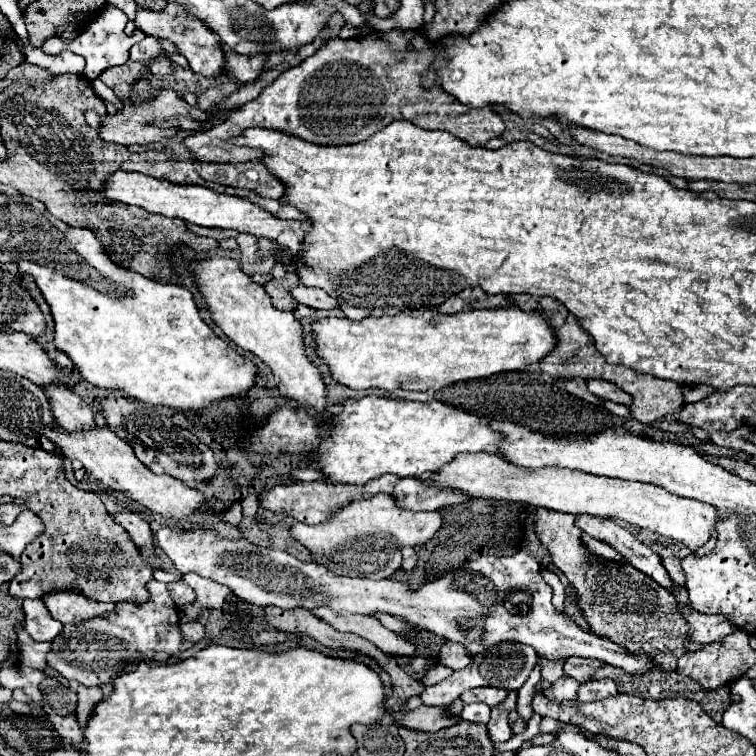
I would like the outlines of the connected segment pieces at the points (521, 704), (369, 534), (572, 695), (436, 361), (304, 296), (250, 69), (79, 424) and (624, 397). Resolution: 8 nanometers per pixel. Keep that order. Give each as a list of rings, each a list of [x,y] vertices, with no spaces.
[[[535,667],[527,679],[527,683],[517,691],[517,713],[521,715],[521,719],[527,723],[533,717],[533,709],[531,709],[531,701],[533,701],[533,691],[537,687],[537,683],[541,681],[541,667]]]
[[[379,493],[365,501],[353,501],[341,507],[333,521],[319,525],[291,525],[291,537],[297,539],[313,553],[313,563],[329,567],[335,575],[357,575],[357,577],[389,577],[401,565],[401,547],[427,543],[441,527],[441,515],[437,511],[405,511],[395,505],[395,499],[387,493]]]
[[[563,677],[554,682],[550,688],[543,689],[542,693],[547,695],[553,695],[549,699],[555,699],[556,701],[575,699],[577,695],[577,689],[579,689],[579,682],[571,677]]]
[[[519,307],[509,309],[465,309],[453,315],[411,315],[407,311],[395,317],[365,317],[351,321],[345,317],[323,317],[311,323],[311,335],[317,343],[315,355],[329,367],[333,381],[349,389],[405,389],[405,391],[439,391],[457,381],[481,379],[505,371],[521,371],[531,363],[541,361],[555,347],[553,331],[541,311],[525,313]]]
[[[297,285],[291,293],[291,297],[305,307],[311,309],[335,309],[335,299],[331,299],[325,291],[315,289],[315,287],[305,287],[305,285]]]
[[[223,49],[223,53],[225,53],[225,67],[223,67],[225,75],[237,79],[239,83],[255,81],[267,61],[267,55],[247,55],[245,57],[245,55],[227,51],[227,49]]]
[[[49,385],[41,387],[53,407],[53,417],[57,419],[57,425],[67,431],[87,431],[95,427],[93,411],[87,403],[81,401],[79,395],[75,395],[65,385]]]
[[[591,379],[591,381],[587,381],[587,387],[593,395],[597,395],[601,399],[609,399],[609,401],[615,401],[621,405],[631,405],[631,395],[621,391],[617,385],[613,385],[605,379]]]

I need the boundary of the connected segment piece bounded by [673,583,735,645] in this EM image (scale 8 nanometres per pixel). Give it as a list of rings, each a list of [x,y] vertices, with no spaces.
[[[673,583],[673,595],[675,595],[675,601],[681,603],[679,611],[689,625],[689,635],[687,635],[689,641],[697,641],[697,643],[707,645],[707,643],[713,643],[713,641],[721,641],[729,633],[733,633],[735,625],[727,617],[723,617],[723,615],[703,615],[703,613],[693,611],[689,607],[685,587]]]

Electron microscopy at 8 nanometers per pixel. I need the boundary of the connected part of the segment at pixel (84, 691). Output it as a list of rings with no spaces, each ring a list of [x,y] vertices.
[[[79,685],[79,689],[77,689],[77,719],[79,719],[81,727],[91,717],[95,703],[101,701],[101,699],[103,699],[101,687],[85,687],[85,685]]]

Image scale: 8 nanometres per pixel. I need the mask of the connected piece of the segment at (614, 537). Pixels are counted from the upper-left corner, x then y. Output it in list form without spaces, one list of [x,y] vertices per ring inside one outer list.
[[[577,515],[575,523],[577,523],[577,527],[581,531],[585,531],[591,537],[601,539],[601,541],[609,543],[613,549],[617,549],[635,569],[639,569],[641,573],[649,575],[659,585],[663,585],[665,589],[669,589],[671,577],[667,575],[665,567],[661,565],[661,557],[651,547],[647,547],[645,543],[641,543],[639,539],[635,539],[629,533],[629,529],[617,525],[609,517],[597,519],[593,515]]]

